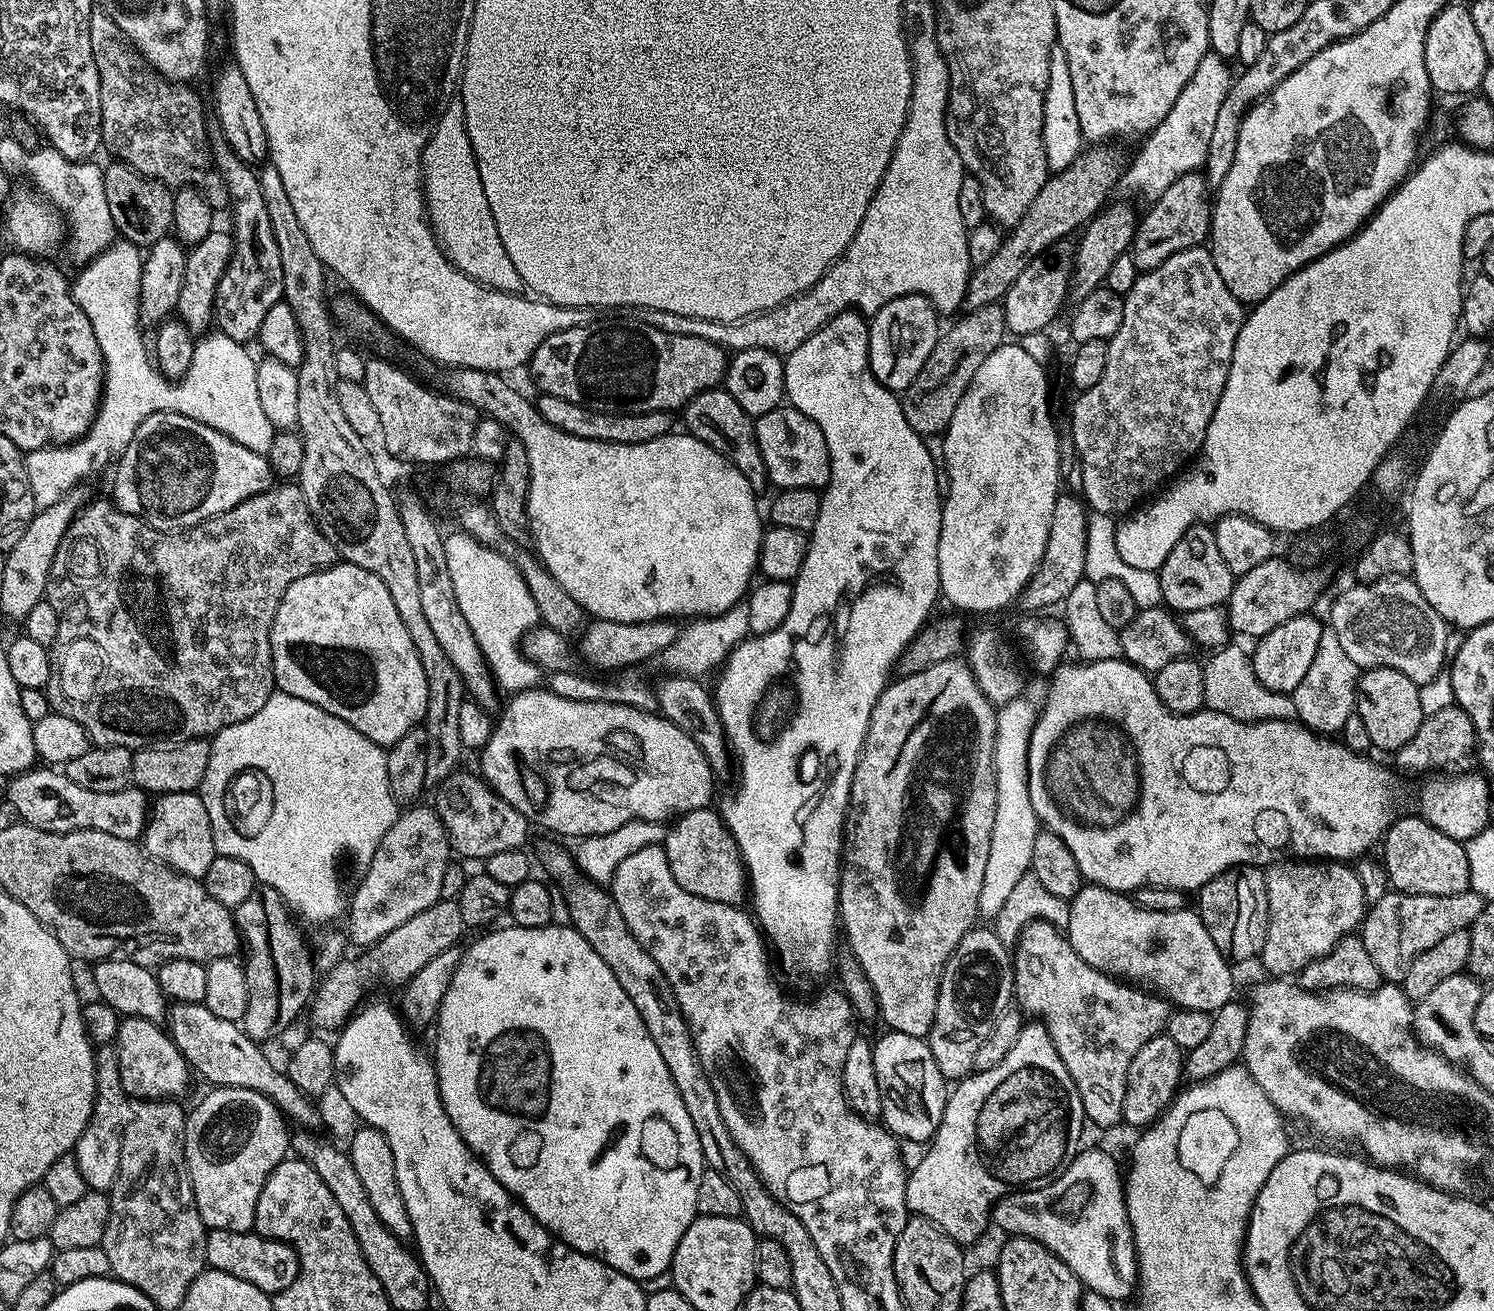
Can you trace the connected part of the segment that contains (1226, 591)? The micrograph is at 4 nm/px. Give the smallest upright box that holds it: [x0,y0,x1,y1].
[1158,522,1234,614]

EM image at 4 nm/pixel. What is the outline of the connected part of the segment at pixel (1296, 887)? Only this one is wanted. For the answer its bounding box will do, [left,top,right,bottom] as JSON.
[1259,858,1366,978]

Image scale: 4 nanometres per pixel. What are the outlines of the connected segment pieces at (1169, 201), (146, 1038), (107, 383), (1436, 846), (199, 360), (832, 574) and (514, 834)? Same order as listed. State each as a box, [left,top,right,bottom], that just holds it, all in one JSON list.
[[1130,171,1212,273],[114,1017,194,1101],[24,240,170,509],[1382,814,1470,896],[168,330,274,454],[714,310,942,976],[434,771,528,862]]

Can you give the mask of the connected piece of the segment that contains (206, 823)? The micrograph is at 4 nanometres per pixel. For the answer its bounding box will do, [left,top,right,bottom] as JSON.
[142,791,217,878]

